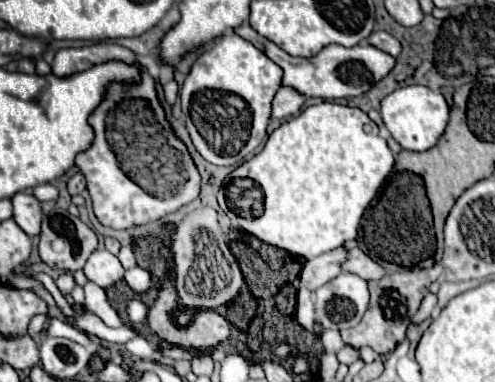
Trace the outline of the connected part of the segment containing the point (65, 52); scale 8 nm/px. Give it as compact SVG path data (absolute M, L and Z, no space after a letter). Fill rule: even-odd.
M119 44L63 48L55 54L51 70L57 78L67 78L111 60L135 64L139 68L141 82L111 82L107 86L103 100L89 116L89 126L93 128L95 138L87 150L77 154L75 166L87 180L87 190L97 220L113 230L129 230L177 212L199 194L187 188L189 172L181 152L173 148L165 136L165 126L171 124L165 118L165 110L157 98L157 82L147 68L137 62L137 56L129 48ZM155 112L159 112L159 118Z

